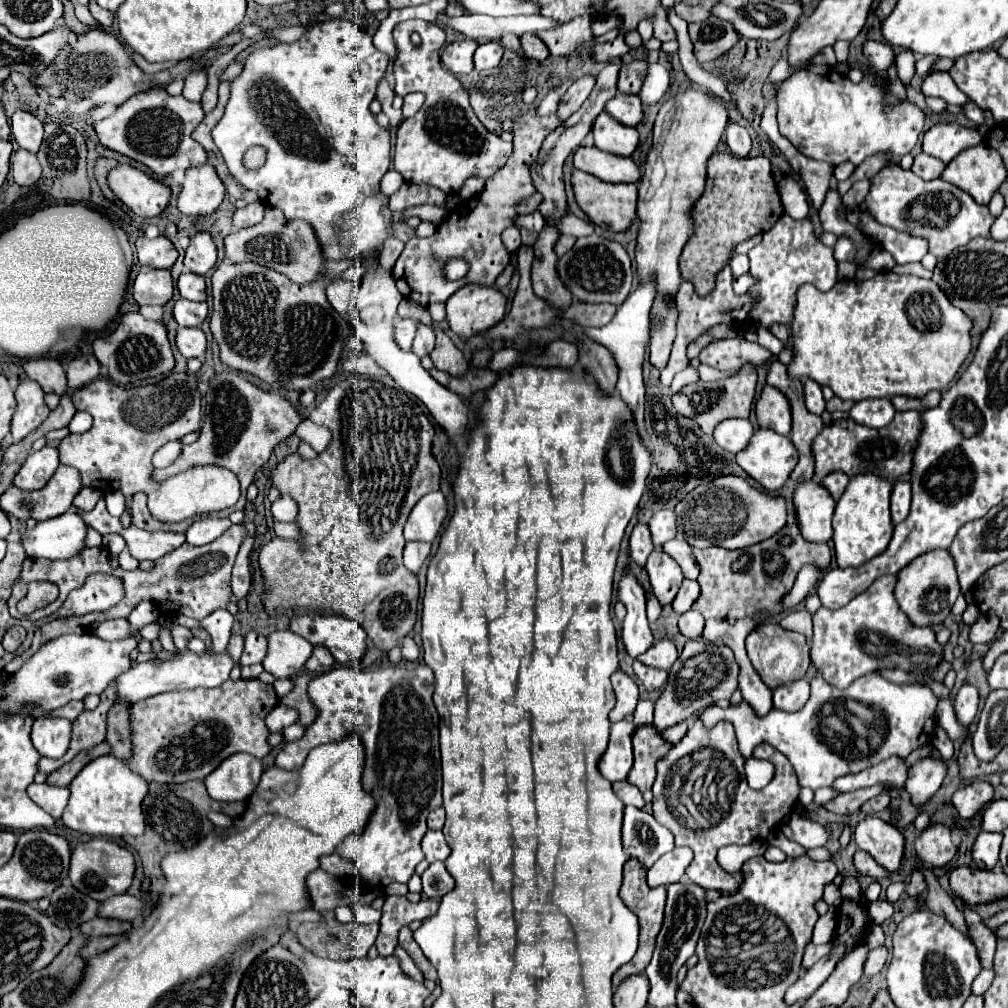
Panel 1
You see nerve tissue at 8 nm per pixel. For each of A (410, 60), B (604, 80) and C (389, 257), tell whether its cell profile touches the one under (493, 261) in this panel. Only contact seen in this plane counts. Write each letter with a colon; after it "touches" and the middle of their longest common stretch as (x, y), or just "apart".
A: touches (504, 162)
B: touches (537, 157)
C: touches (398, 256)

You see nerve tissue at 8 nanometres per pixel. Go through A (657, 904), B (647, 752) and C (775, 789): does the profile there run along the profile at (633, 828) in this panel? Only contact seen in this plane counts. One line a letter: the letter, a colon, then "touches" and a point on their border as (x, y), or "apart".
A: touches (638, 862)
B: apart
C: touches (664, 827)

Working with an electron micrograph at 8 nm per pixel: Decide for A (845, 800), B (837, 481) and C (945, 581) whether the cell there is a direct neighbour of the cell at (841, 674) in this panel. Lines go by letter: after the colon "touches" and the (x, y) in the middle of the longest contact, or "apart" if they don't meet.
A: apart
B: apart
C: touches (906, 613)

